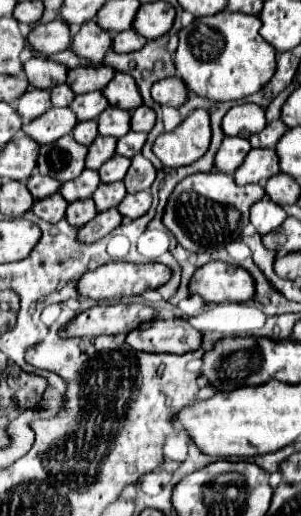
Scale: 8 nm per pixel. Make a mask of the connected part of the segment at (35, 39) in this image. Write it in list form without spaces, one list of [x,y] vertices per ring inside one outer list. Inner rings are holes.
[[[55,19],[51,23],[39,23],[29,35],[27,41],[31,47],[43,55],[53,55],[71,47],[71,27],[65,19]]]

